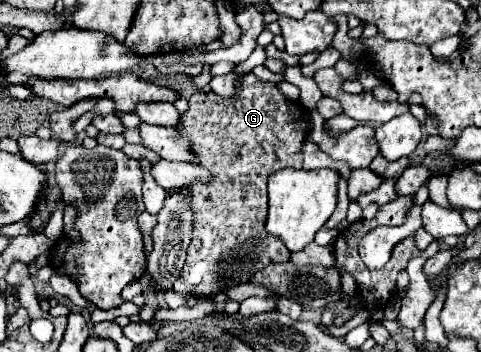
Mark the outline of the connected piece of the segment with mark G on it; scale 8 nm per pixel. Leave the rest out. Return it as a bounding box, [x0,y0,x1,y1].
[173,72,309,298]

